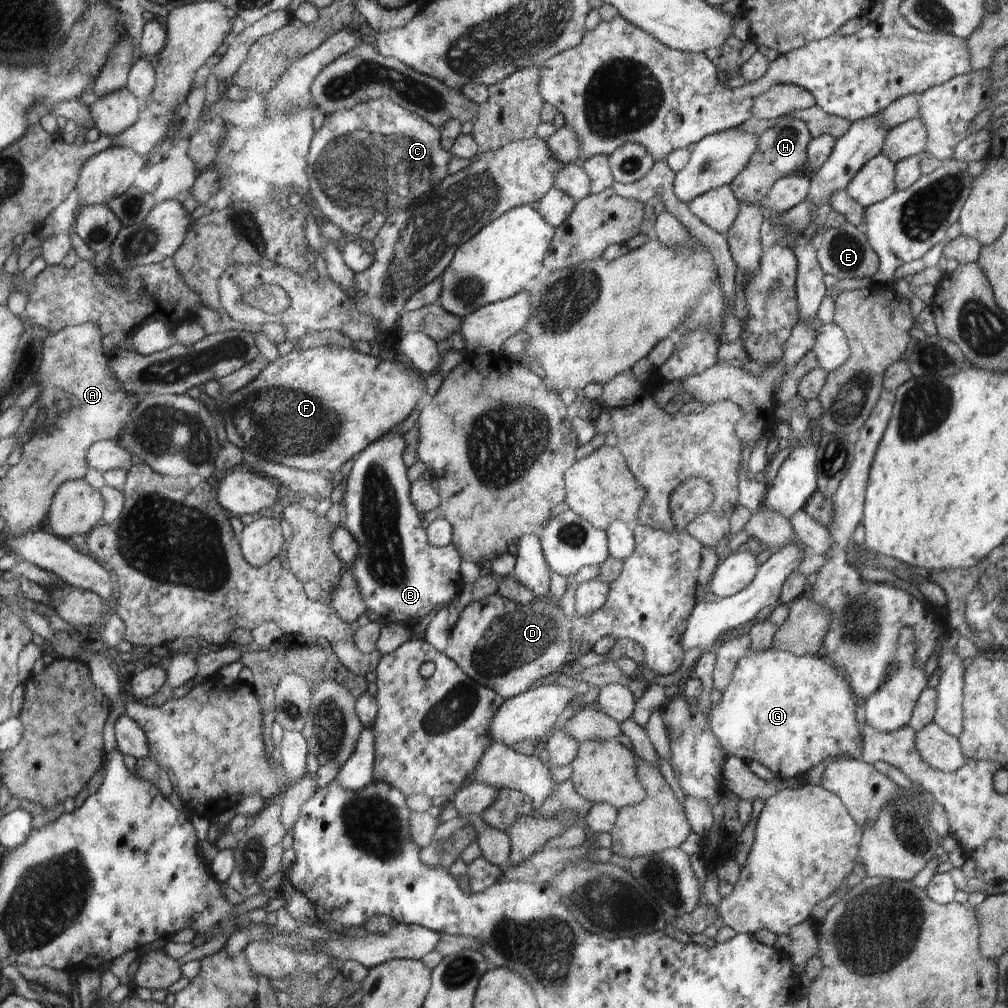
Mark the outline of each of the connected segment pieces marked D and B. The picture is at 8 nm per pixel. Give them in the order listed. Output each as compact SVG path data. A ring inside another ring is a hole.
M634 523L632 531L635 542L633 553L623 562L622 574L609 584L607 601L601 609L584 616L574 612L569 617L560 604L550 599L537 599L535 603L521 605L494 593L483 599L472 600L461 610L457 623L449 631L444 654L463 668L472 680L494 689L506 700L527 691L534 682L558 672L566 664L566 656L575 645L585 643L593 648L607 636L630 639L640 644L646 658L645 665L656 676L676 672L682 662L680 656L684 658L681 645L684 628L688 627L688 616L694 612L694 592L702 562L702 543L686 530L669 533Z
M389 432L383 439L376 440L370 447L357 456L352 470L345 480L346 492L342 504L347 510L346 521L343 526L354 539L359 542L359 553L350 566L360 587L364 602L368 610L373 610L381 619L392 623L394 616L398 620L406 618L407 626L418 625L428 612L449 606L452 598L458 592L460 580L460 554L449 545L437 547L433 545L420 524L419 511L411 500L411 481L408 478L408 467L403 461L406 441L396 432Z

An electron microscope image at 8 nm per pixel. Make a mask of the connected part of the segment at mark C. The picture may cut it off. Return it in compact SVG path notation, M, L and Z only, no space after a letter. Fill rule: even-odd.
M372 98L363 103L356 103L352 108L338 109L325 115L323 126L313 134L309 153L307 154L306 167L309 198L310 201L319 208L320 214L325 222L332 222L340 226L346 238L358 236L358 232L360 232L362 226L370 221L376 212L382 212L386 217L390 214L396 214L396 212L402 212L402 210L410 208L412 202L414 202L418 196L429 194L432 188L436 188L436 186L442 183L444 178L446 178L446 168L448 168L450 158L452 158L452 152L448 151L444 146L440 146L440 132L438 132L438 128L436 128L435 125L431 125L420 115L411 113L408 109L405 109L403 105L399 105L389 98Z

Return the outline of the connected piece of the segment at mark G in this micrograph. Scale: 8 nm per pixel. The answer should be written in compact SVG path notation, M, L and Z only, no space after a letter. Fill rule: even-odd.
M774 648L750 651L739 660L731 683L722 691L720 702L709 710L710 724L728 755L748 763L760 762L780 779L802 779L803 775L826 760L828 756L842 756L862 760L863 740L860 739L855 697L848 680L828 659L820 655L793 655Z

